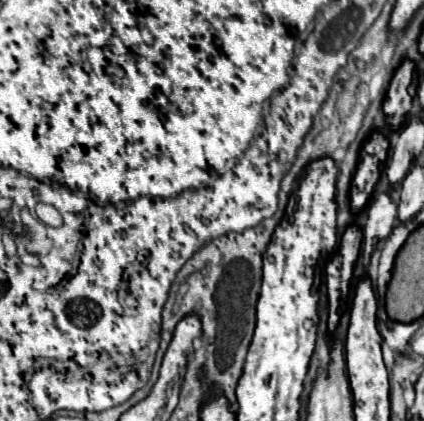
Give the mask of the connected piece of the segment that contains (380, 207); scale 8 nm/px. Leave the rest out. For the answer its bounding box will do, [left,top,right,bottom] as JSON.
[363,193,397,265]

